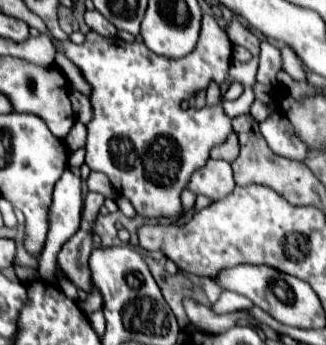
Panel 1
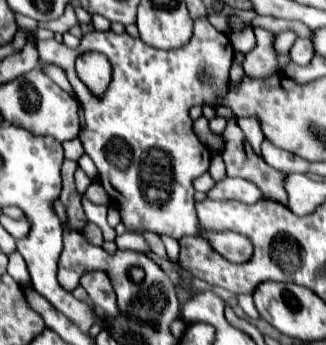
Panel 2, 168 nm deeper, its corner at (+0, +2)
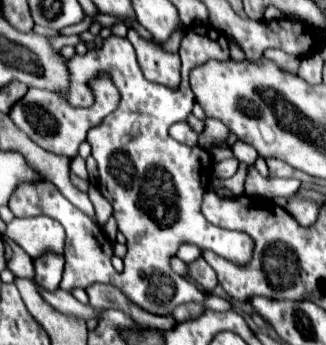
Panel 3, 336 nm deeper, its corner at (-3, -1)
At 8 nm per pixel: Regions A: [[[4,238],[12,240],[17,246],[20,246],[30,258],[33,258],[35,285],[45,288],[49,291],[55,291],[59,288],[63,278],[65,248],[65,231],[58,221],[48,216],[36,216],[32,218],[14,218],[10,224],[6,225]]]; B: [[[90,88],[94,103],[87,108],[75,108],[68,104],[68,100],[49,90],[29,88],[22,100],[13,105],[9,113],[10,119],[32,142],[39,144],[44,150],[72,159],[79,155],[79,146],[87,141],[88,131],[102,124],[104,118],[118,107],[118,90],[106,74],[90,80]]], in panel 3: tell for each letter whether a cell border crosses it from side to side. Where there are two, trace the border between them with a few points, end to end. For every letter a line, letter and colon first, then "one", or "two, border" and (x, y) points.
A: two, border (62, 255), (47, 251), (33, 259)
B: one

